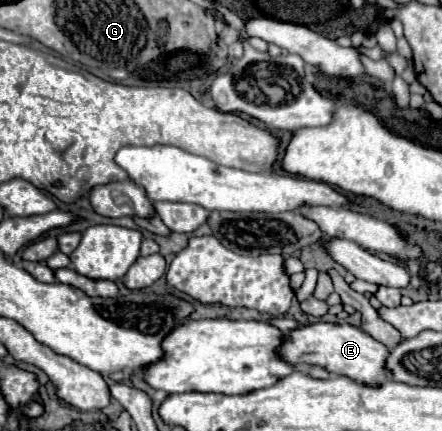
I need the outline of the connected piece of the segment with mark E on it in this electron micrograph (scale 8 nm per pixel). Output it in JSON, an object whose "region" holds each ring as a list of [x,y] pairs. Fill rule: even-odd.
{"region":[[[317,322],[309,326],[297,326],[285,334],[285,338],[281,340],[281,346],[277,348],[277,354],[295,368],[301,368],[305,364],[321,366],[331,374],[349,376],[365,384],[381,384],[391,376],[389,370],[385,368],[385,358],[389,350],[381,342],[365,334],[361,328],[355,328],[347,322],[345,324]]]}

